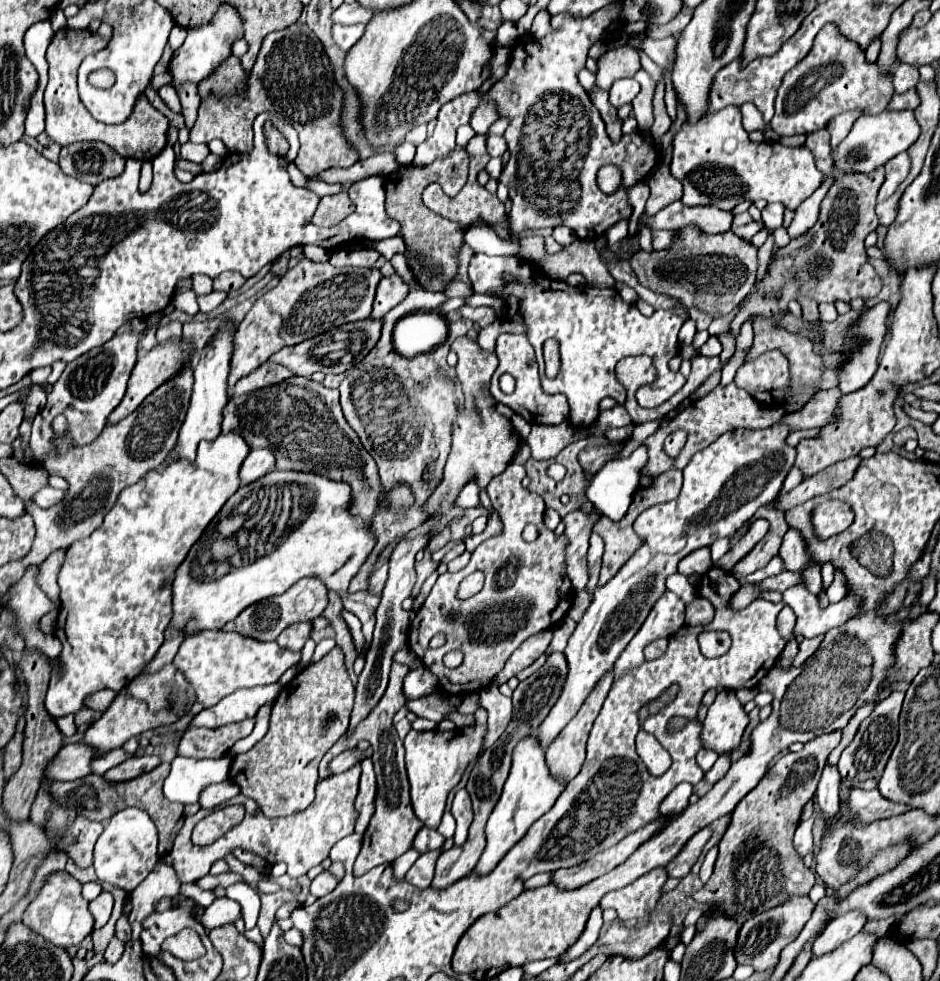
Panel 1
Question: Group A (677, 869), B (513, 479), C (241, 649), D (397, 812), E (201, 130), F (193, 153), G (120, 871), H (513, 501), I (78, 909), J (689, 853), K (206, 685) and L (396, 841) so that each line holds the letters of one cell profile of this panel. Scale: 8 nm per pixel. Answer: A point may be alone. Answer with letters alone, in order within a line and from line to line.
A J
B H
C K
D L
E
F
G
I

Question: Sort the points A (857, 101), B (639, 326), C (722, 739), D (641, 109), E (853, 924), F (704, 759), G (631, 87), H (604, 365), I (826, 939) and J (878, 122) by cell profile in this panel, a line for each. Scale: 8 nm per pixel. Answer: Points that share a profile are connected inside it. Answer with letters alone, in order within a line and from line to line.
A
B H
C
D
E I
F
G
J

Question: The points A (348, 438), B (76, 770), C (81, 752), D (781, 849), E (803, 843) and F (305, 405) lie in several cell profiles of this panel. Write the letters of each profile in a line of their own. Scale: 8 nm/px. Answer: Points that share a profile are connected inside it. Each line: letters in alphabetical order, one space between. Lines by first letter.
A F
B C
D
E

